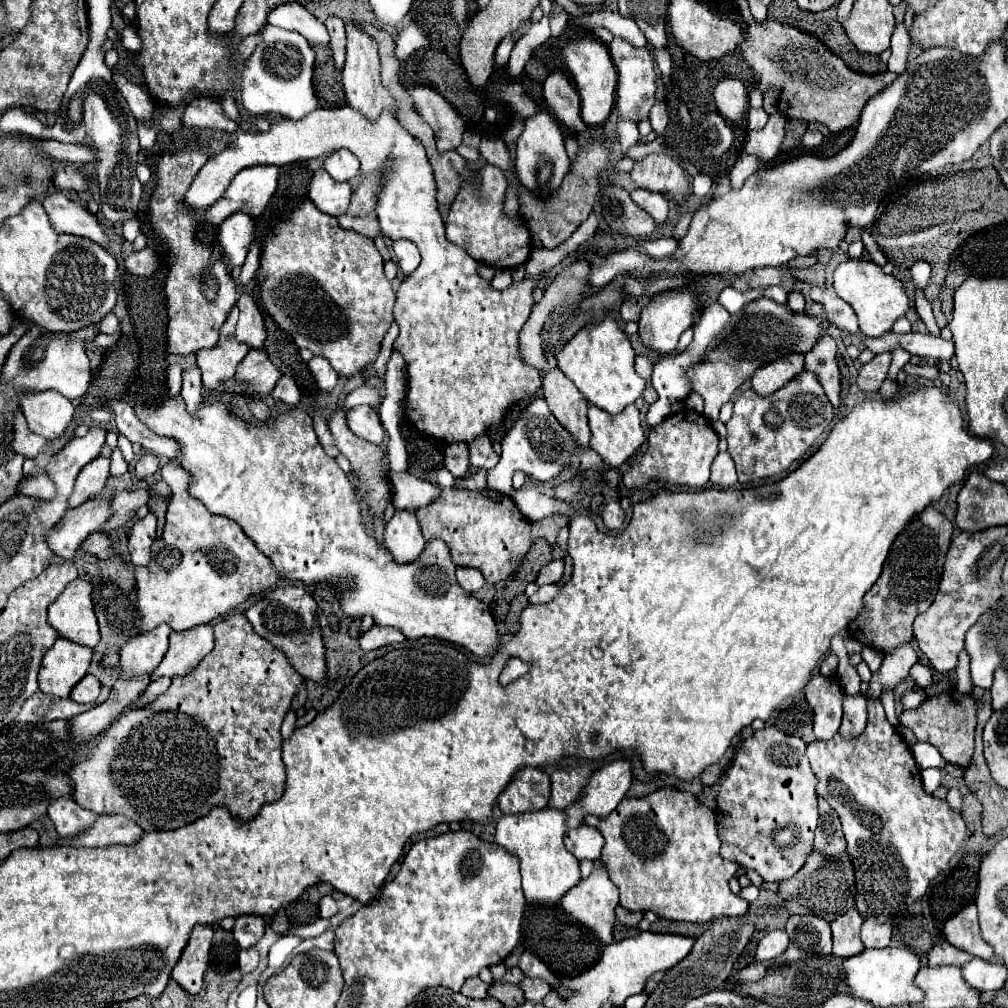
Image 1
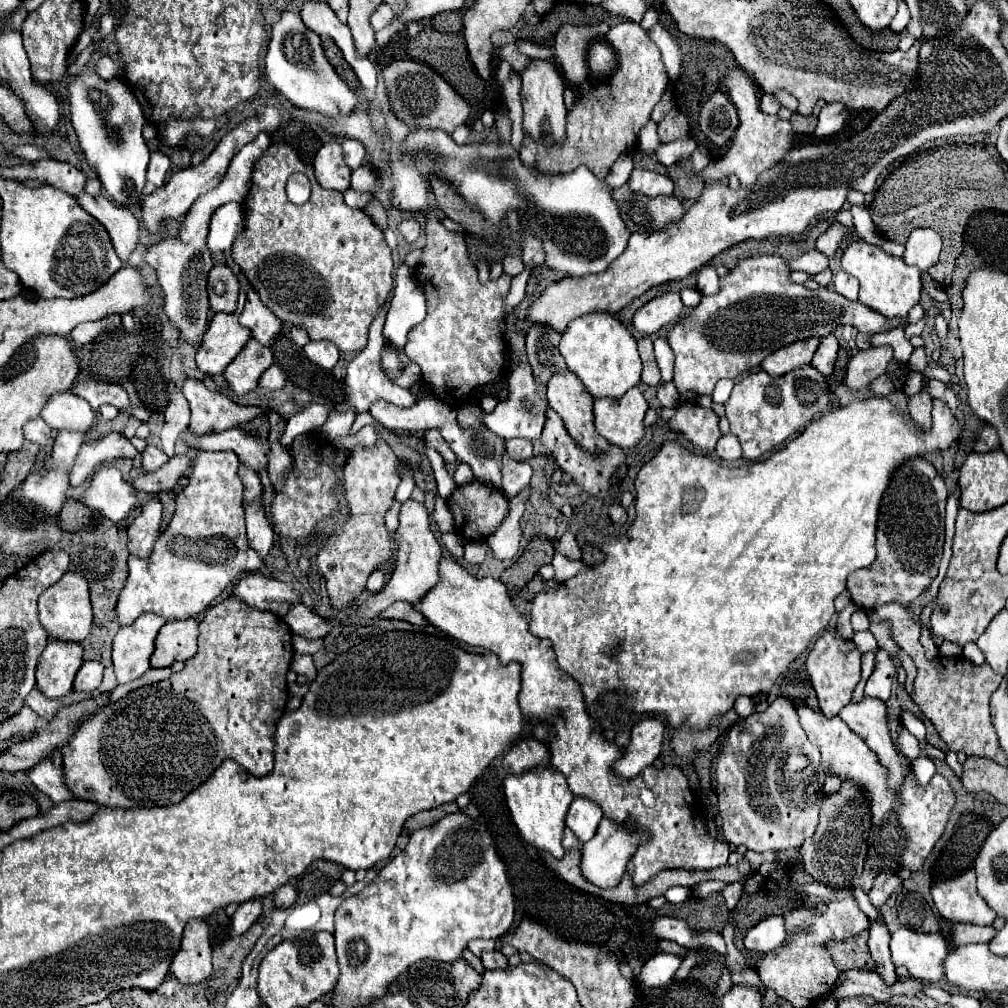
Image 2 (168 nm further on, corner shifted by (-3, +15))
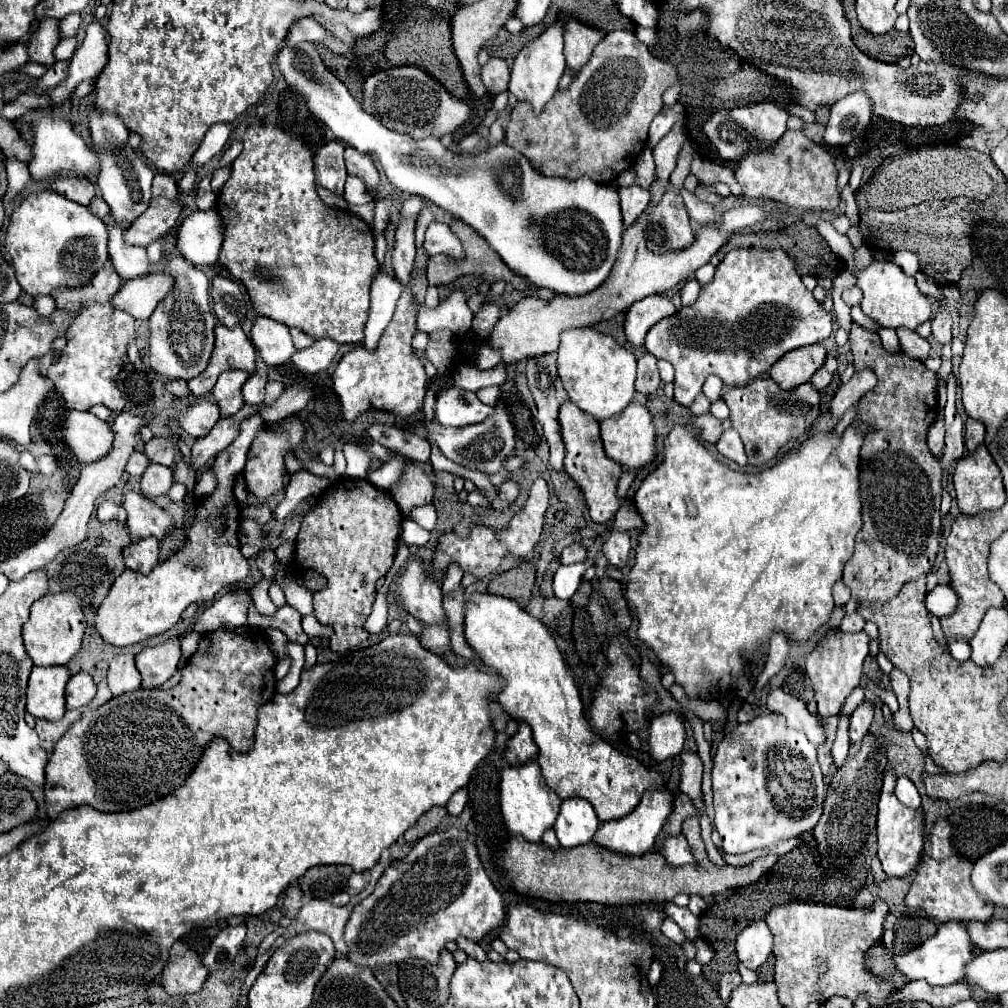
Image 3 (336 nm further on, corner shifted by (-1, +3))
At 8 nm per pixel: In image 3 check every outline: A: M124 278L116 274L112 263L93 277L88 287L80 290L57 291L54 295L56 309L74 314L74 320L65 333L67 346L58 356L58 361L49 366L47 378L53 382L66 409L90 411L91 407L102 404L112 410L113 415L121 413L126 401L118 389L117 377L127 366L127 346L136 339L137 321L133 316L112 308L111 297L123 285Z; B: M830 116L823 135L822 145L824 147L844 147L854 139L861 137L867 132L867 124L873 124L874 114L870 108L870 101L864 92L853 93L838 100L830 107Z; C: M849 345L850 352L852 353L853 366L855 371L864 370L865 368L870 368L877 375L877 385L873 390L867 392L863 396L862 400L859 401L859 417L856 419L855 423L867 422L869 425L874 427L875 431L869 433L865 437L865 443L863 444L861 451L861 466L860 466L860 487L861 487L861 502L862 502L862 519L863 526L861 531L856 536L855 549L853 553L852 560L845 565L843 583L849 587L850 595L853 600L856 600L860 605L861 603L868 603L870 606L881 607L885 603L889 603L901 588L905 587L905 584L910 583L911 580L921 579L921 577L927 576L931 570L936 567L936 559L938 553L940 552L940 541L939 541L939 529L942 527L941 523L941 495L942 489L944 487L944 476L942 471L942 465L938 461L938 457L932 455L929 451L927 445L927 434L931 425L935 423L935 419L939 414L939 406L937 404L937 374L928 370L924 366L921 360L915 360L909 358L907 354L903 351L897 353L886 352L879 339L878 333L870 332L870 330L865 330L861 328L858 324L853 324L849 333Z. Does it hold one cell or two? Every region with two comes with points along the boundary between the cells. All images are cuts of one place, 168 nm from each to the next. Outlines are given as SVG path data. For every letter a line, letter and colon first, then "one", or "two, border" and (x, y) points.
A: one
B: one
C: one

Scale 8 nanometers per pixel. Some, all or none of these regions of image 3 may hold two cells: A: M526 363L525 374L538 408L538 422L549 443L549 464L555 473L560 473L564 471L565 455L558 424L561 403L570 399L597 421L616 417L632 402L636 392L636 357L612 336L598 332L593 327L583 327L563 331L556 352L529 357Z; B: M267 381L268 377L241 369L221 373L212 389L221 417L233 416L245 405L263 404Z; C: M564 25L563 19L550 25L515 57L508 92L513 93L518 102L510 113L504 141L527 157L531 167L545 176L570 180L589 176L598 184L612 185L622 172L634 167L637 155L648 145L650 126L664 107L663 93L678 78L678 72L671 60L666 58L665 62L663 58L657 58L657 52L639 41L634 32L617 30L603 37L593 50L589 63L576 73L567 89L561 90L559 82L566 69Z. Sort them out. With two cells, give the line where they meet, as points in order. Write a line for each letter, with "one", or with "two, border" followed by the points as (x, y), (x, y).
A: two, border (557, 351), (555, 361), (557, 375), (569, 398)
B: two, border (252, 373), (241, 388), (241, 395), (246, 404)
C: two, border (559, 88), (539, 114), (535, 114), (526, 102), (518, 101)

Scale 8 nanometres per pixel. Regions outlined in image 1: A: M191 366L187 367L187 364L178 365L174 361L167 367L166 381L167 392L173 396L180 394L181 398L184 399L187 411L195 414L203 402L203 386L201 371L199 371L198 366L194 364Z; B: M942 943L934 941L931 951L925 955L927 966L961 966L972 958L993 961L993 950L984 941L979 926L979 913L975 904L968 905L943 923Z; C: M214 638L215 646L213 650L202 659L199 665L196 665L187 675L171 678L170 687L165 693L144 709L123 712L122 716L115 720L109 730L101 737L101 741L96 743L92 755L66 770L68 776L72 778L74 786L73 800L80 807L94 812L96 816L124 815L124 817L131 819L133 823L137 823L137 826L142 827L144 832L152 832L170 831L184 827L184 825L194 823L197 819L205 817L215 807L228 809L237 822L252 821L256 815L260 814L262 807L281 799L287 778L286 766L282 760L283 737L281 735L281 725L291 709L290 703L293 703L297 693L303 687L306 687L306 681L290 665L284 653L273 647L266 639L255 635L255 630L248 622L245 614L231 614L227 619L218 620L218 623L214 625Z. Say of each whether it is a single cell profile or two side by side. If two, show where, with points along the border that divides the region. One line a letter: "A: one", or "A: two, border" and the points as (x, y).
A: two, border (184, 365), (182, 379), (179, 393)
B: two, border (943, 939), (965, 950), (973, 957)
C: one

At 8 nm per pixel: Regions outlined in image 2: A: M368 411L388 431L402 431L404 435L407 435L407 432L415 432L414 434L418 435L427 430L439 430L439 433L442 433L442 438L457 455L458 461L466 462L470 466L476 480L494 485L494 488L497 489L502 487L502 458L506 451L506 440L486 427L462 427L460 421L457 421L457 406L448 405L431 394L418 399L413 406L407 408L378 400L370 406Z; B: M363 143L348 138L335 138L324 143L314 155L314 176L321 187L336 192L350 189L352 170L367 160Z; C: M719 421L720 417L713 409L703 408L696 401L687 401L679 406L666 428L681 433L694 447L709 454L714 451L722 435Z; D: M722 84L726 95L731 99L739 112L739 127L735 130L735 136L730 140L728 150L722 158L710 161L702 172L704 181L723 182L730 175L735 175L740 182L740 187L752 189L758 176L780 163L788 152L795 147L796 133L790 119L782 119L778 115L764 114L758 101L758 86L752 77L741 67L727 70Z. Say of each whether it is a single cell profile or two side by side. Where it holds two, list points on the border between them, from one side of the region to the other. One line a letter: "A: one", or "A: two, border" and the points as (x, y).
A: one
B: two, border (343, 138), (341, 141), (342, 155), (344, 163), (351, 171)
C: one
D: one

